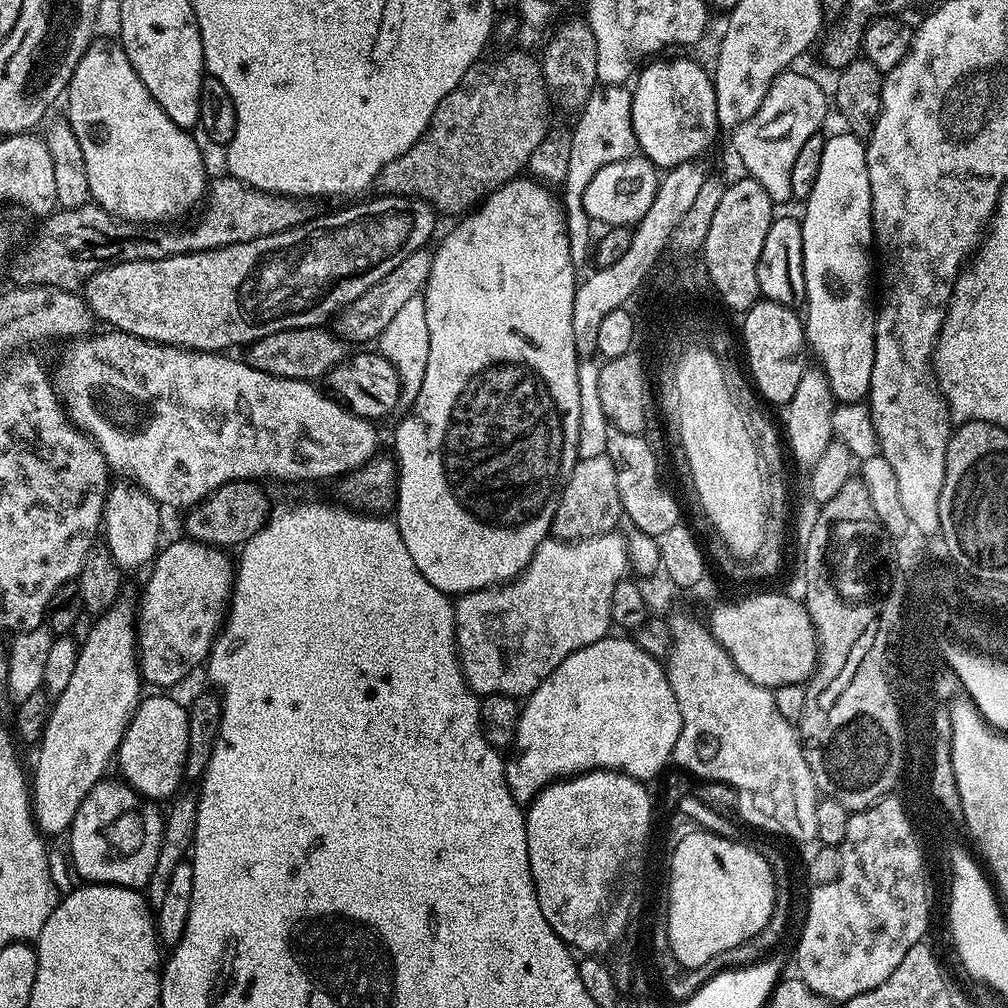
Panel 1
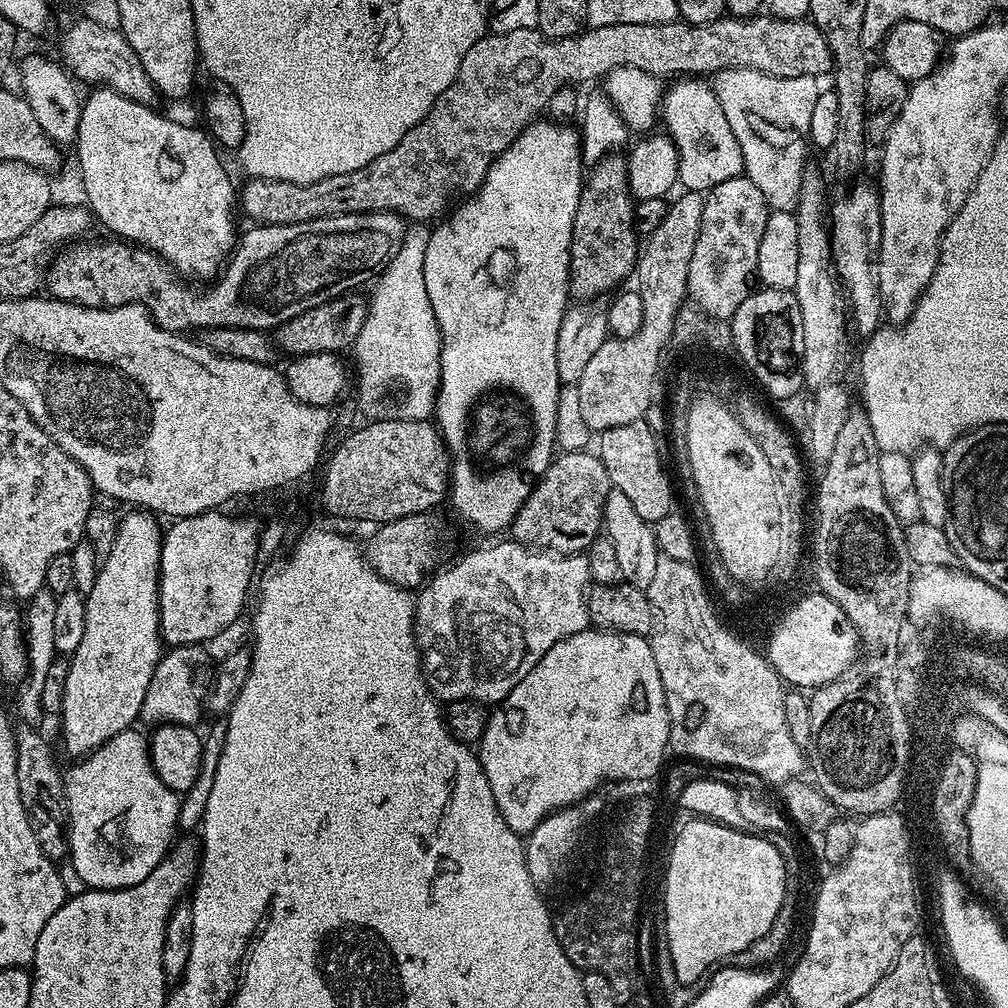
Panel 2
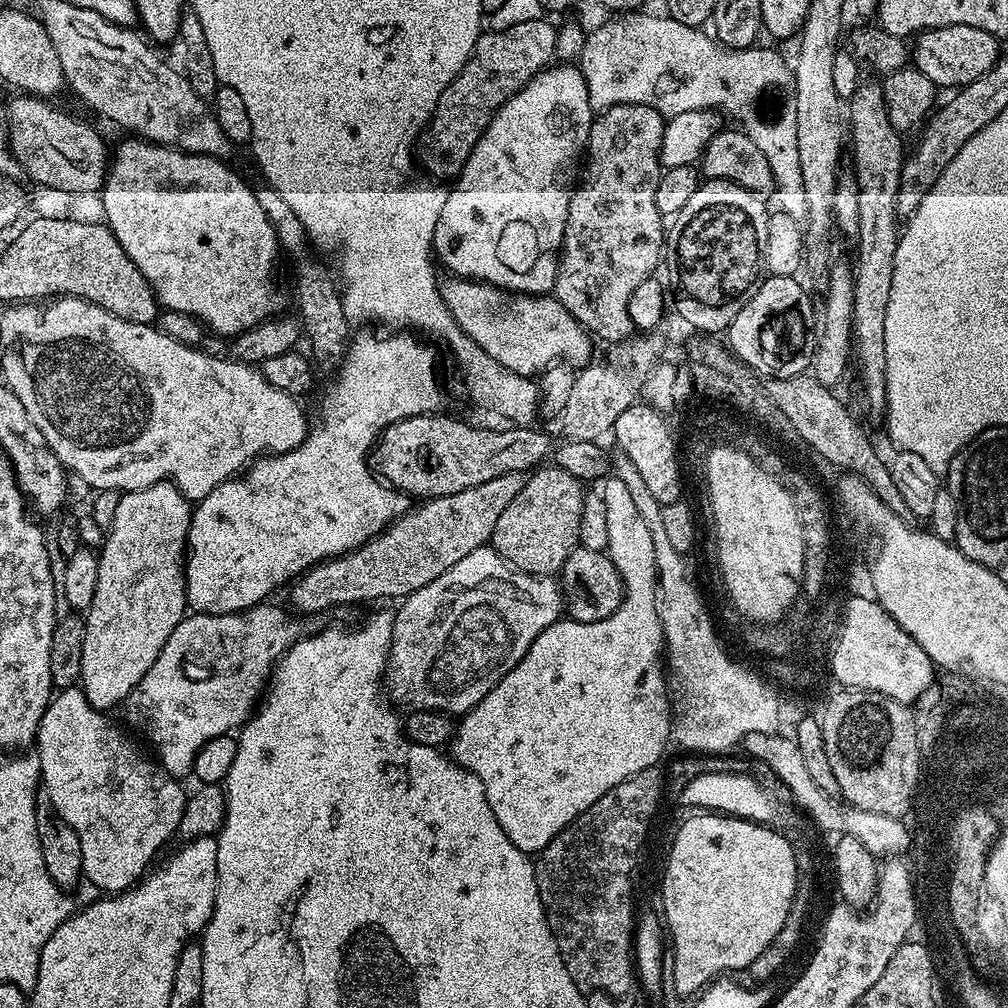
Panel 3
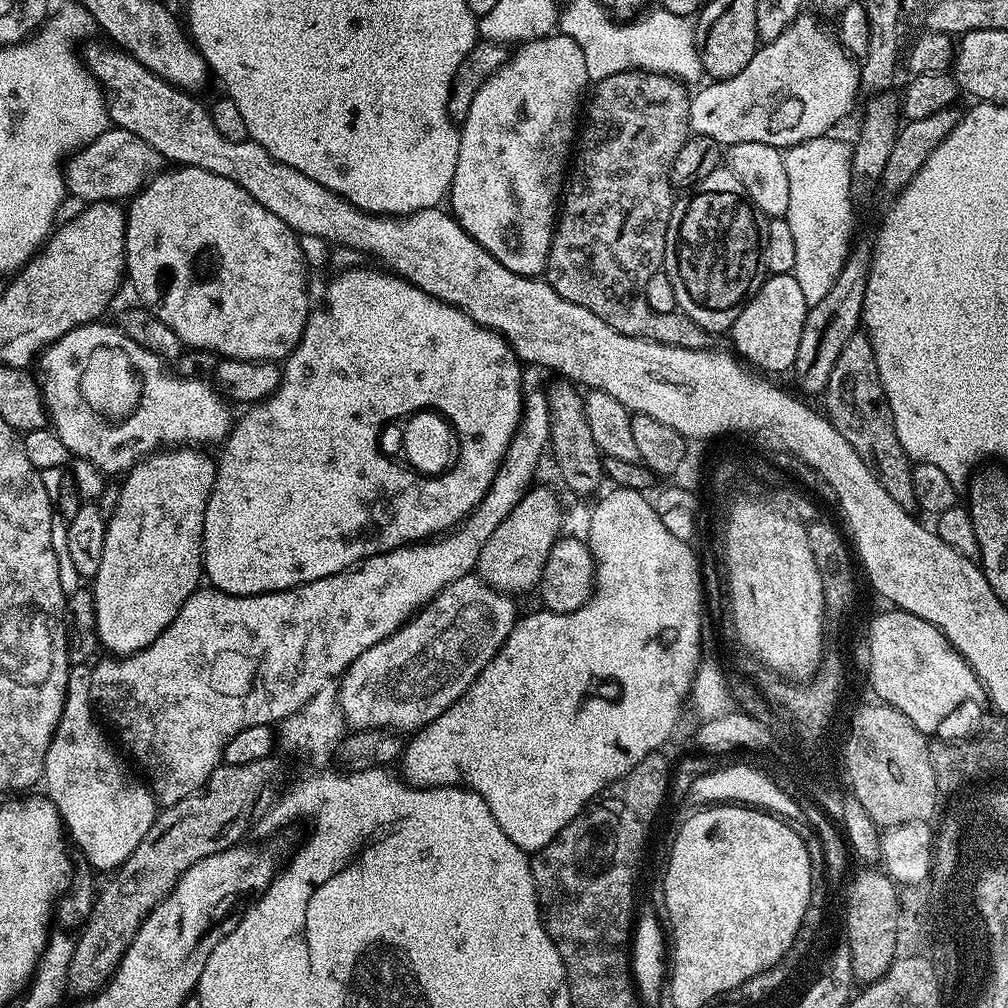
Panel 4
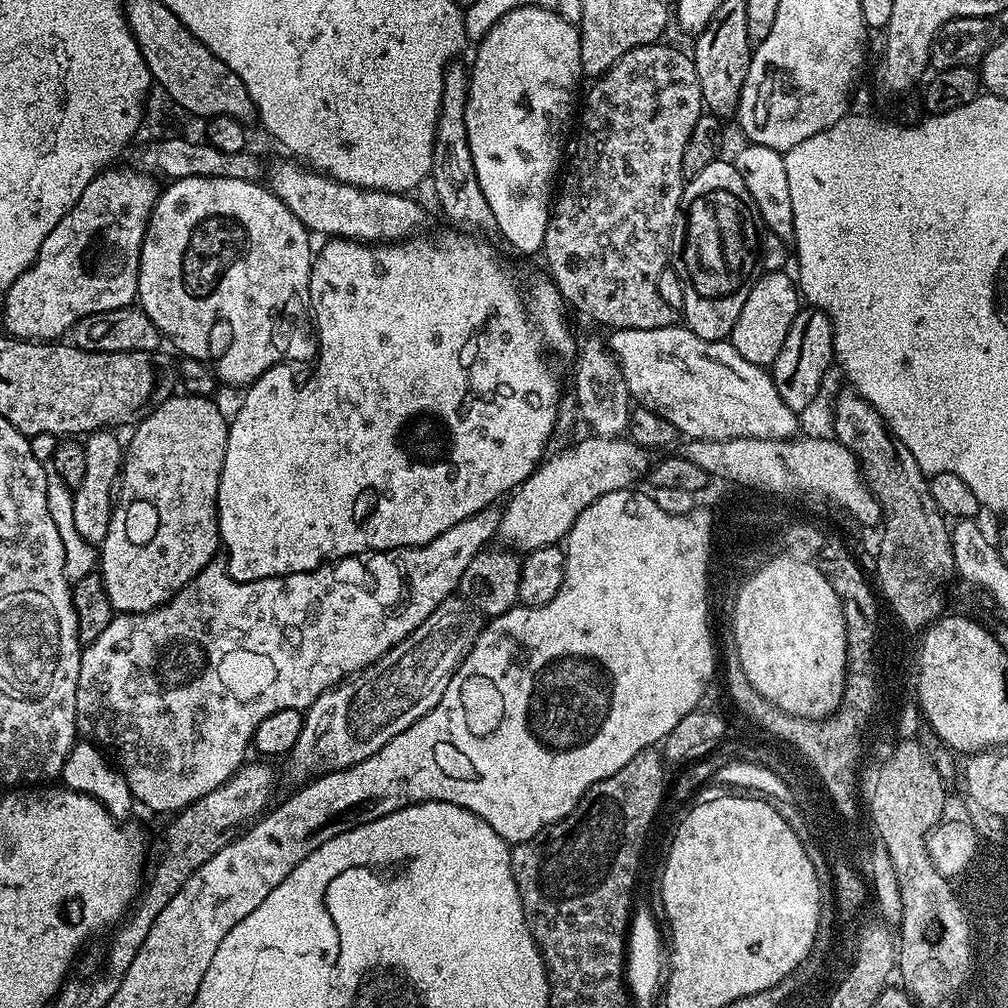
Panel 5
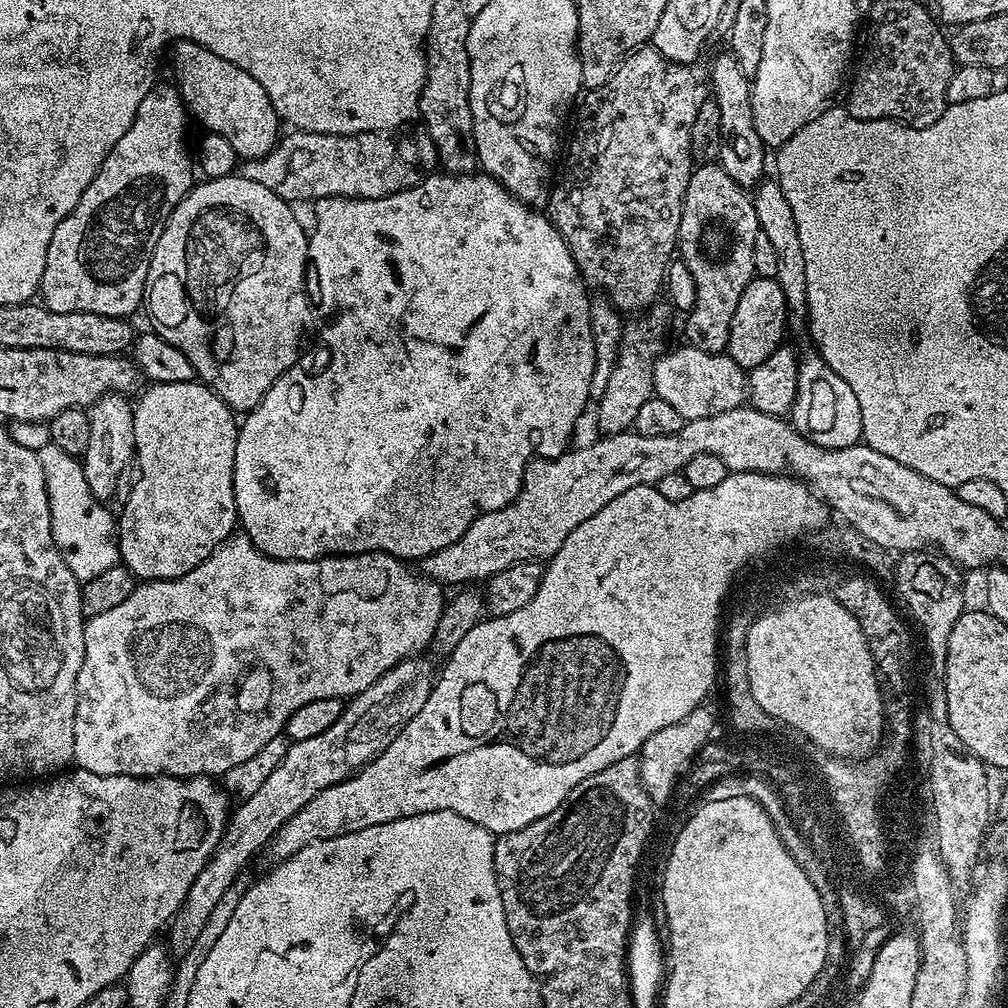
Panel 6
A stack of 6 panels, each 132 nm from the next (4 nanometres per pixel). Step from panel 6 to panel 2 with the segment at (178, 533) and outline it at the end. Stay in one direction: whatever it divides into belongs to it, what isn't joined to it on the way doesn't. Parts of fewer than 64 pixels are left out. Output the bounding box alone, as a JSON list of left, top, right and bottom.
[58,510,164,758]

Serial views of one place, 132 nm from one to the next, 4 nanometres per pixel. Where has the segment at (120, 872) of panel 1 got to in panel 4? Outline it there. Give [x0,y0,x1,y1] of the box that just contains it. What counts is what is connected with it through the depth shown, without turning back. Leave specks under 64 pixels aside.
[42,667,158,874]

